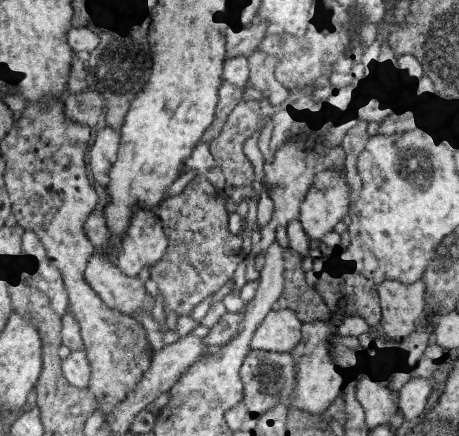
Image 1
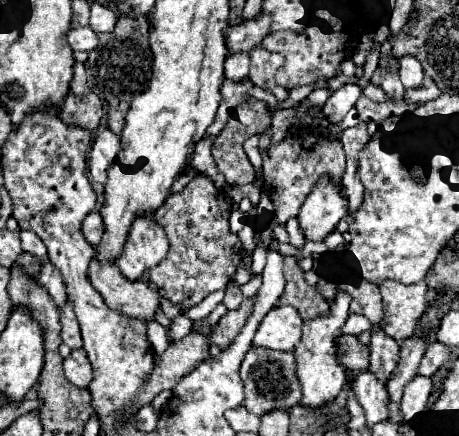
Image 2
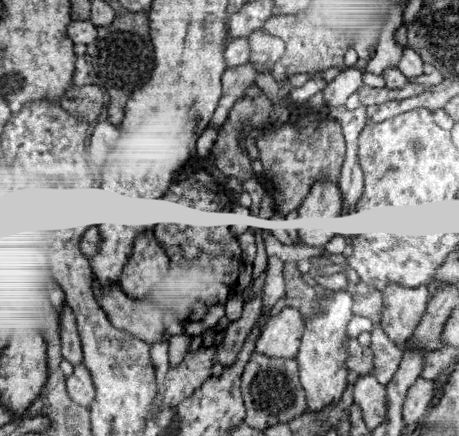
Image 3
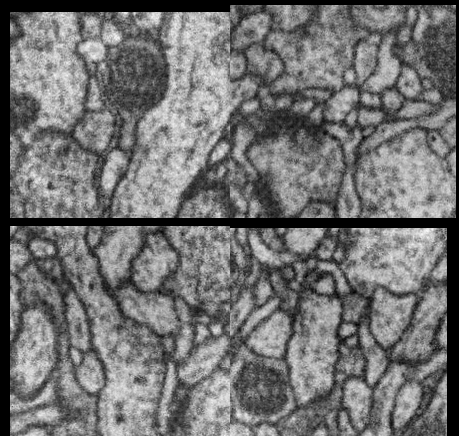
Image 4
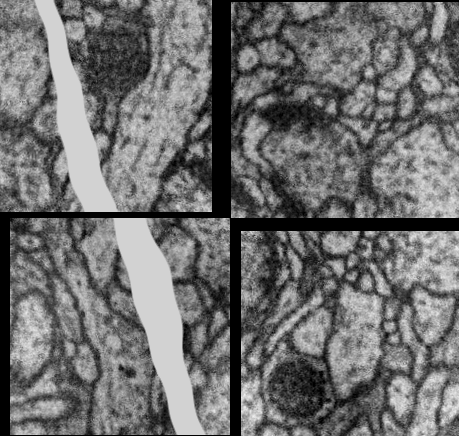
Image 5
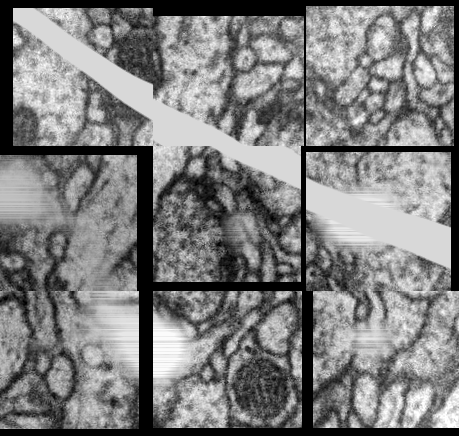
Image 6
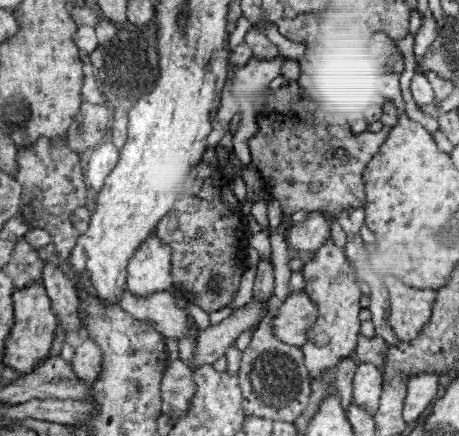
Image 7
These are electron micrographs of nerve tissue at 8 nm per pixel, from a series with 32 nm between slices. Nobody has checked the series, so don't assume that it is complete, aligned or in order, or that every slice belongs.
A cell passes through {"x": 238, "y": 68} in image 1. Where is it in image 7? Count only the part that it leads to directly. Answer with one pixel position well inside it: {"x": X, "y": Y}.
{"x": 240, "y": 57}

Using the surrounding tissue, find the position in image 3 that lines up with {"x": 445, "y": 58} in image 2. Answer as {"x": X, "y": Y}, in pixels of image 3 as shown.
{"x": 444, "y": 48}

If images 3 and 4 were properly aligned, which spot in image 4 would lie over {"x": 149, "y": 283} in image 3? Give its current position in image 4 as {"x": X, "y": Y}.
{"x": 157, "y": 274}

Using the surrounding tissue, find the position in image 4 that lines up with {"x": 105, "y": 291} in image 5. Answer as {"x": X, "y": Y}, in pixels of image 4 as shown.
{"x": 120, "y": 297}

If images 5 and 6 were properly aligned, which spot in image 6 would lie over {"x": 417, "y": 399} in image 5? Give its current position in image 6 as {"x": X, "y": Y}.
{"x": 382, "y": 403}

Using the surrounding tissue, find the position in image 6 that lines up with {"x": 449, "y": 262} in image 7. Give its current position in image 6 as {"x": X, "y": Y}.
{"x": 431, "y": 288}

